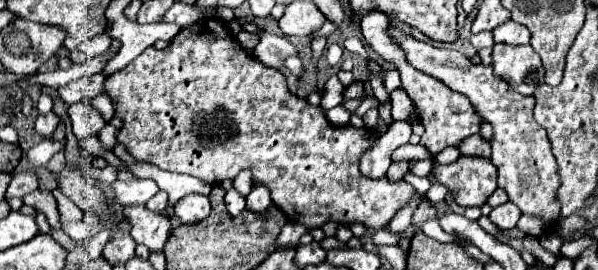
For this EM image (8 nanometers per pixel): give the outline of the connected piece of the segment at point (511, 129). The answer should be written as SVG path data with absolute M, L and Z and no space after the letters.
M391 25L391 33L399 41L399 45L405 49L409 63L415 69L441 79L453 91L469 97L469 101L473 103L477 113L491 123L491 127L493 127L491 159L497 165L499 187L507 191L509 201L513 201L523 215L541 217L545 229L557 233L559 231L557 225L561 219L559 205L555 203L555 191L559 185L557 163L551 153L551 141L549 141L545 129L541 129L541 125L537 125L537 121L533 117L535 97L521 95L521 93L513 91L505 79L501 79L499 75L493 73L491 65L483 65L483 63L475 65L459 51L421 43L413 37L403 35L395 25Z

